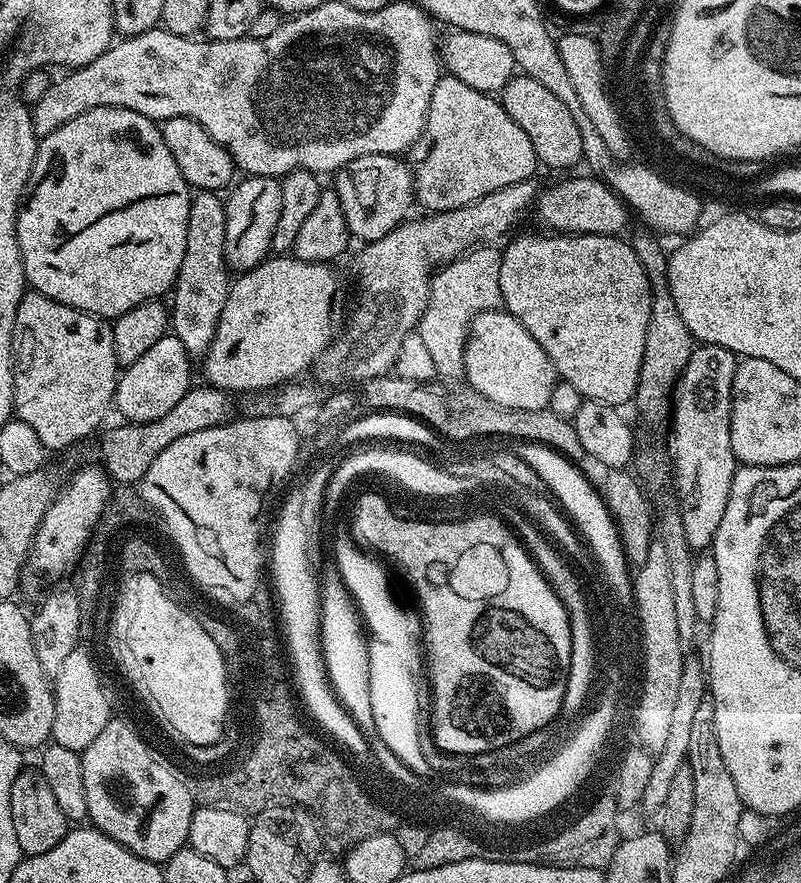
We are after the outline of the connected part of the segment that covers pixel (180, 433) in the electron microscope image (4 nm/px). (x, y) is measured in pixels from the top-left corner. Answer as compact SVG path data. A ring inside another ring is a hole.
M211 386L203 387L189 388L186 394L182 394L182 399L178 402L178 406L174 406L174 410L162 414L162 418L154 418L154 422L145 424L124 422L121 423L121 428L112 428L101 438L100 456L104 459L102 467L117 485L118 483L135 485L143 480L150 462L154 462L154 458L158 458L158 454L162 454L162 450L170 446L170 442L178 442L178 438L186 438L186 434L198 434L198 430L220 428L233 419L233 393Z

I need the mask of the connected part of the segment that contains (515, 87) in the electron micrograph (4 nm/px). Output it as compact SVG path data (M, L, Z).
M517 74L512 81L499 93L498 99L504 105L506 114L526 130L530 143L534 146L534 154L541 165L548 168L572 168L583 161L582 134L580 133L580 121L577 113L541 86L534 82L532 76Z

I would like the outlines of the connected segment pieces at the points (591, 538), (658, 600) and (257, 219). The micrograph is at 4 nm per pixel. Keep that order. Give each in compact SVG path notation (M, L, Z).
M527 442L521 443L519 448L521 458L536 471L537 478L553 493L548 492L556 500L557 498L560 499L560 502L558 501L559 507L571 517L576 528L578 526L584 531L584 536L588 539L593 554L596 555L595 563L597 565L608 564L608 572L612 572L612 580L616 580L616 588L620 588L620 592L624 592L624 584L630 580L630 565L624 558L624 547L620 544L616 524L612 521L612 515L608 512L608 507L604 504L599 492L576 469L575 464L571 460L567 460L561 452L555 452L554 449L547 448L544 444L530 444Z
M659 542L648 545L646 562L634 572L634 595L636 618L639 620L644 666L644 685L641 686L640 701L636 704L636 736L639 747L655 754L666 746L670 721L674 710L674 697L682 678L686 659L685 645L678 638L678 621L674 615L674 590L670 587L670 562L666 559L666 546Z
M245 175L243 179L227 193L229 196L226 196L224 206L226 210L224 256L228 260L229 269L240 274L247 272L250 268L257 268L259 264L269 259L278 218L282 214L282 186L277 177Z

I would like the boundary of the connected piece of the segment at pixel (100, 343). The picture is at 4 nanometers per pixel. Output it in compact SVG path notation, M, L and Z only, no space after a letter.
M31 290L25 291L24 296L18 302L18 314L16 315L16 334L14 337L14 363L12 365L14 374L14 409L15 415L26 426L31 426L38 433L38 439L42 441L42 446L49 453L60 452L63 448L68 448L71 444L76 444L79 440L84 440L104 419L111 413L114 408L116 398L116 381L118 379L118 365L114 358L114 334L112 333L111 323L107 319L99 316L91 316L89 312L83 312L77 308L66 306L62 302L54 302L46 298L40 292Z

